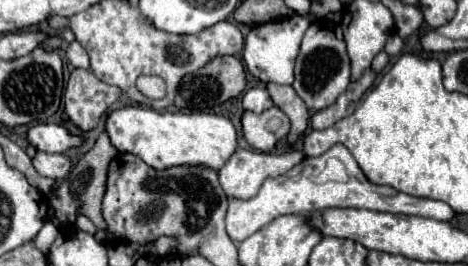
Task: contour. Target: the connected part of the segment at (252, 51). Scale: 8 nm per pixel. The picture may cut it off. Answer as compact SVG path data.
M293 16L293 18L283 18L283 20L275 20L275 22L267 22L267 24L251 28L251 32L245 38L245 52L243 52L245 66L249 62L249 72L255 78L259 78L261 82L291 84L295 58L299 54L301 38L303 38L305 30L309 28L309 22L311 22L311 18Z

